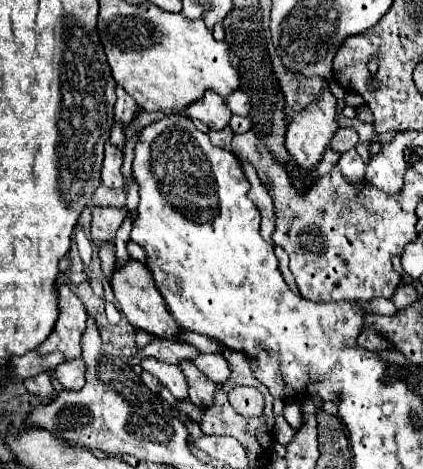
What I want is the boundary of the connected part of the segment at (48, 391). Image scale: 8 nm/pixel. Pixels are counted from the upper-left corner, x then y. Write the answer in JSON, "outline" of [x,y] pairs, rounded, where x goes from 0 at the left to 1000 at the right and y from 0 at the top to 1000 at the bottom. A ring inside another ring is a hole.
{"outline":[[[97,795],[97,800],[87,800],[87,804],[59,808],[59,825],[64,825],[69,838],[97,842],[97,846],[125,842],[125,817],[121,817],[121,800],[116,800],[116,795]]]}

